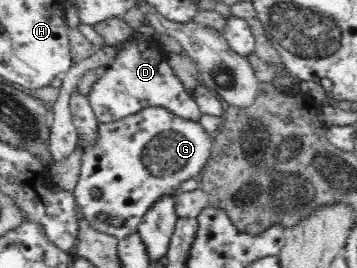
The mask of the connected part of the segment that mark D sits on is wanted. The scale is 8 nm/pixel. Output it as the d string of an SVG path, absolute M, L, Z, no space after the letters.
M136 45L125 48L120 48L114 55L114 61L105 68L102 77L98 77L98 81L92 85L88 93L87 98L99 123L118 121L144 108L154 106L166 108L182 119L198 122L202 114L199 105L174 73L166 60L167 56L151 47L146 51L136 49Z

